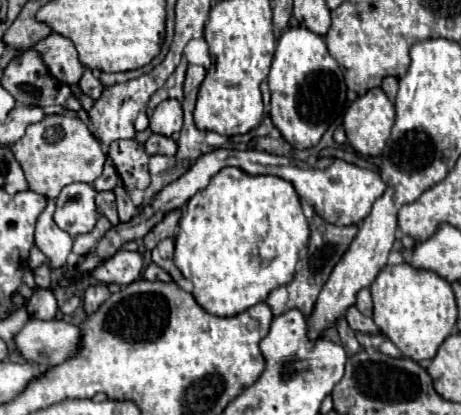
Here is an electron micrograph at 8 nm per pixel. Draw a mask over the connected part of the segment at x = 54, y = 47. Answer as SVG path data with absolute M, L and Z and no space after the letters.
M52 33L48 35L48 39L36 43L34 49L40 51L44 63L48 65L50 73L56 75L56 79L68 85L76 85L80 81L84 73L84 65L80 63L78 51L68 37L60 33Z

